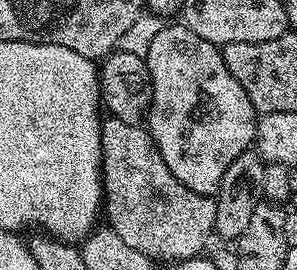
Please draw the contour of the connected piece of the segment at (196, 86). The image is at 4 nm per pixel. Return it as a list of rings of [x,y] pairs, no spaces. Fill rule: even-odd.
[[[177,21],[174,27],[165,25],[156,34],[145,56],[145,64],[151,73],[153,86],[153,100],[147,116],[149,136],[153,138],[167,169],[175,173],[180,183],[200,195],[216,196],[227,173],[227,165],[231,165],[239,153],[250,150],[257,137],[259,112],[251,105],[247,89],[231,77],[231,69],[227,69],[221,56],[221,47],[211,41],[203,41],[199,33],[191,33],[191,29],[181,21]]]

